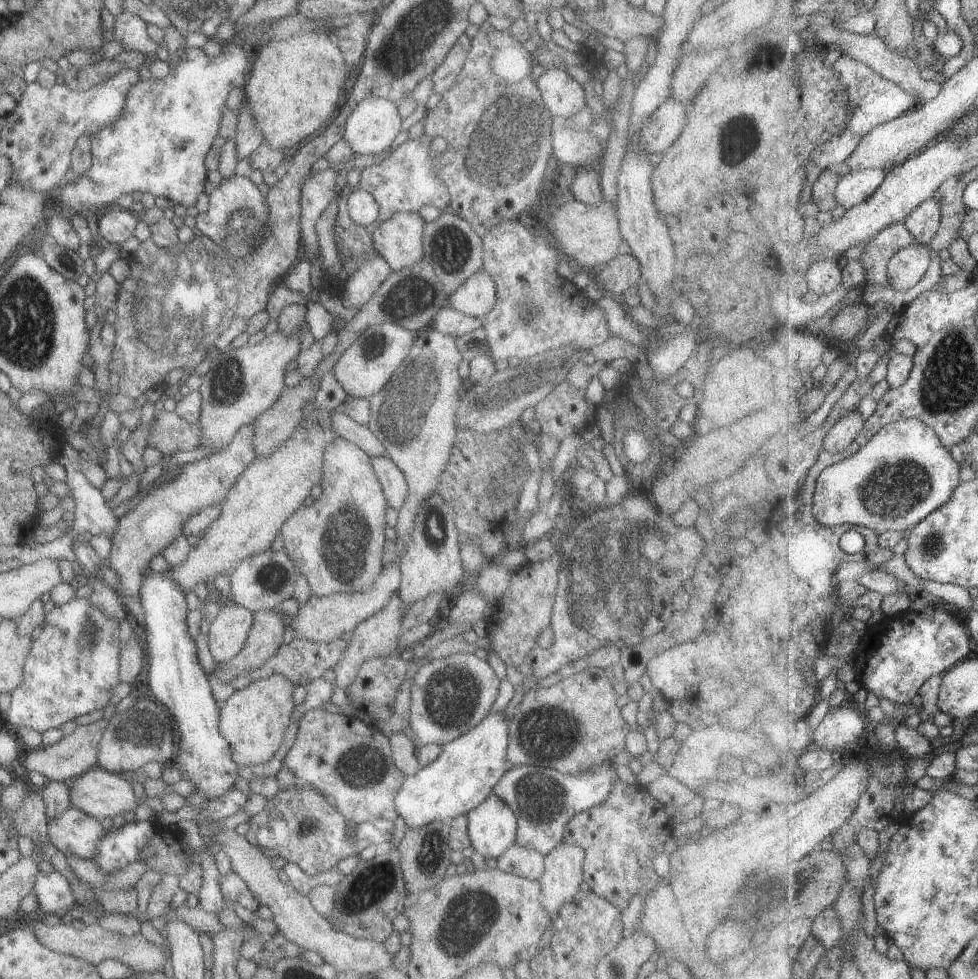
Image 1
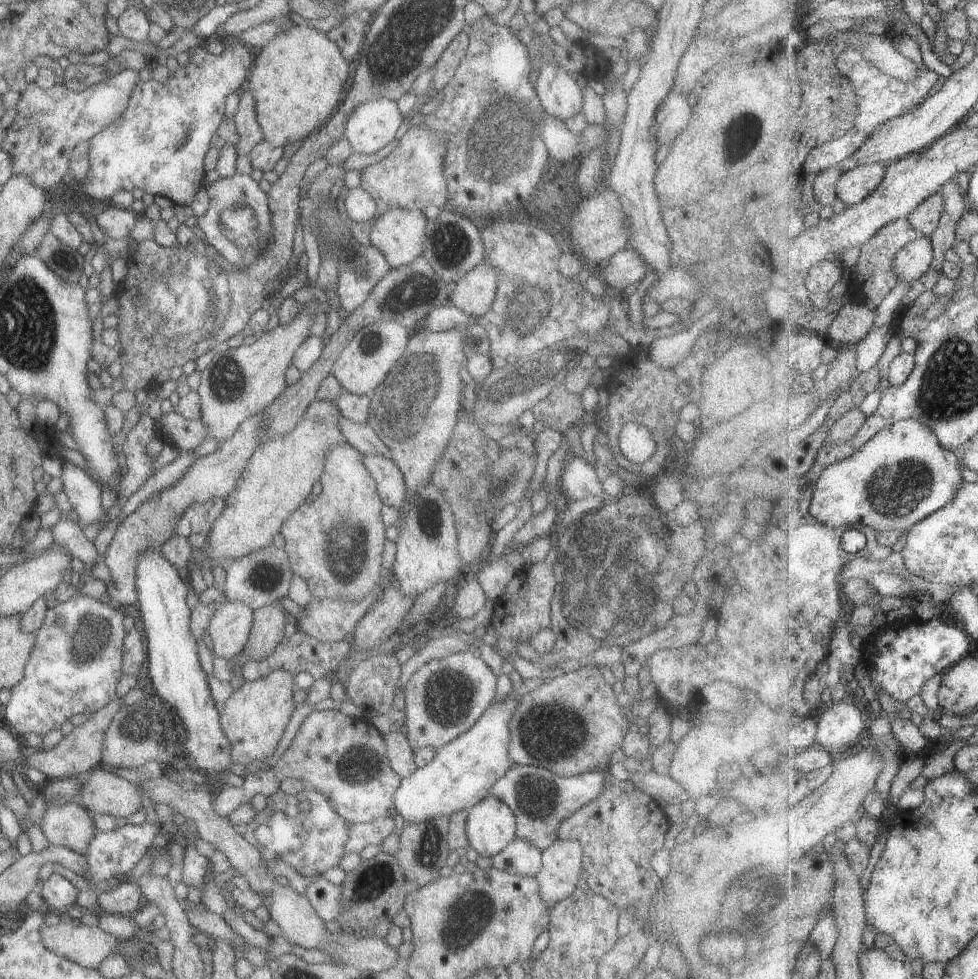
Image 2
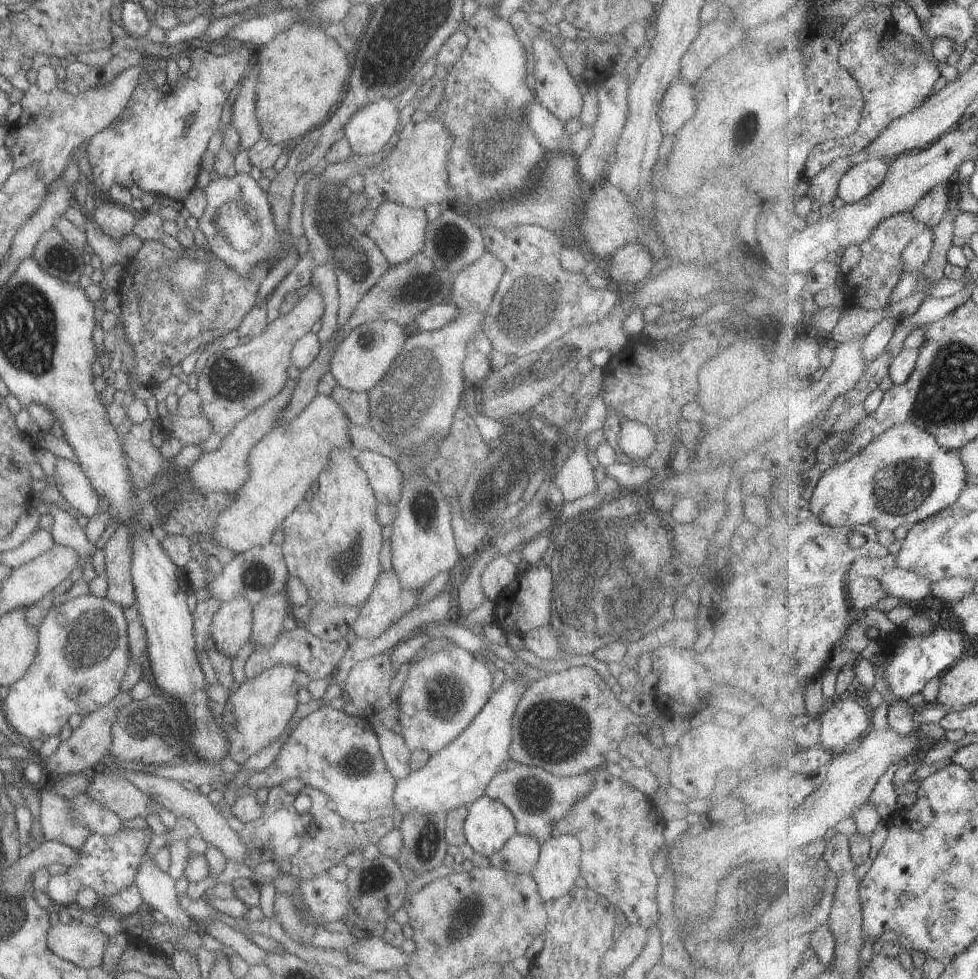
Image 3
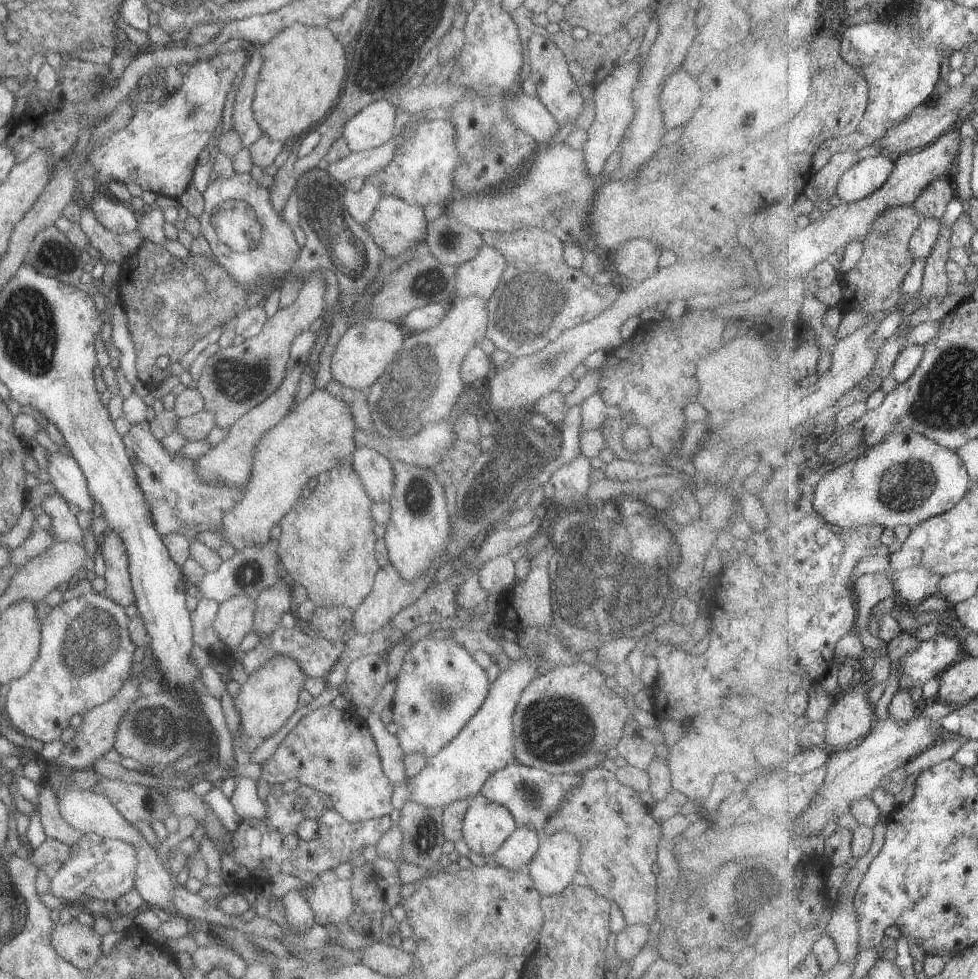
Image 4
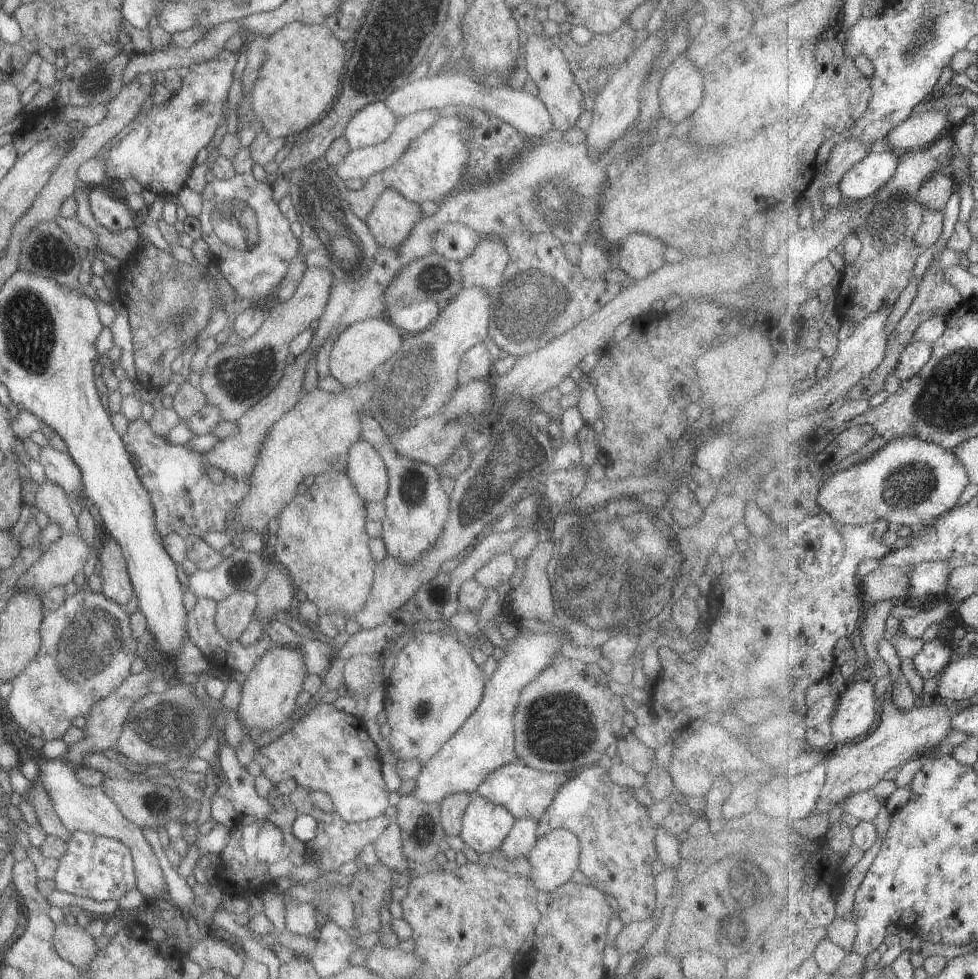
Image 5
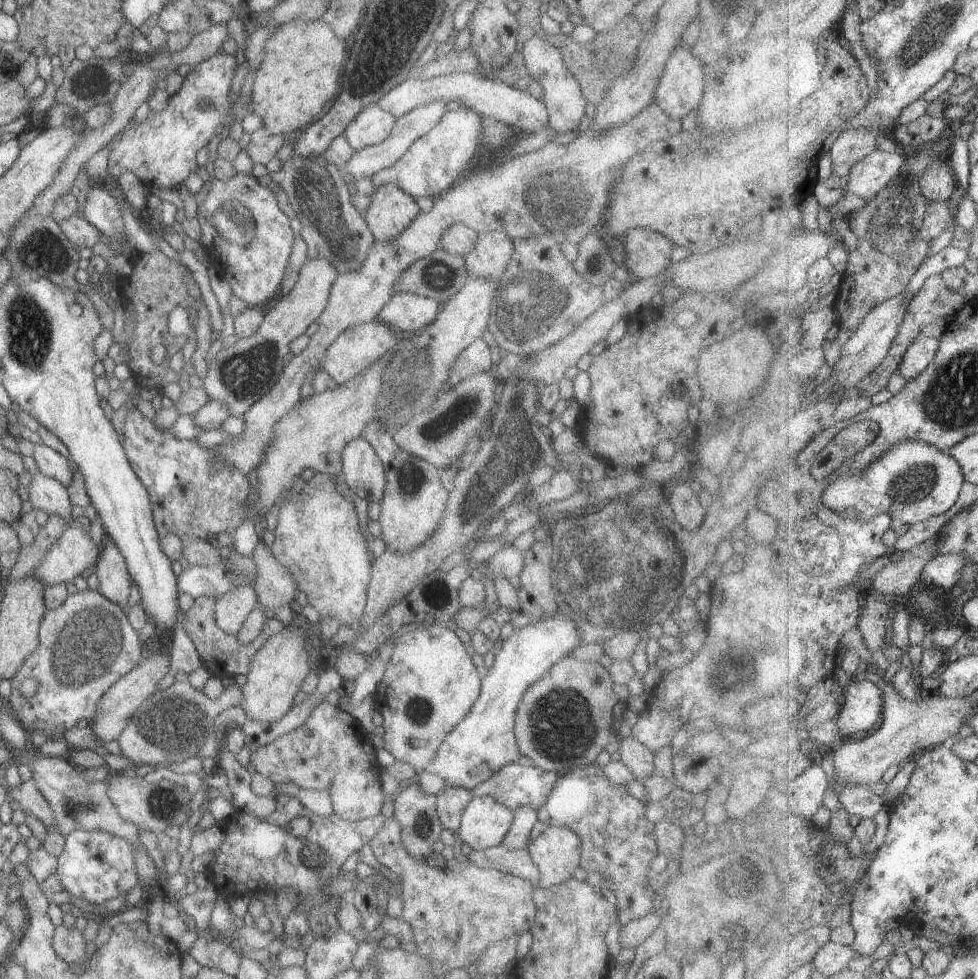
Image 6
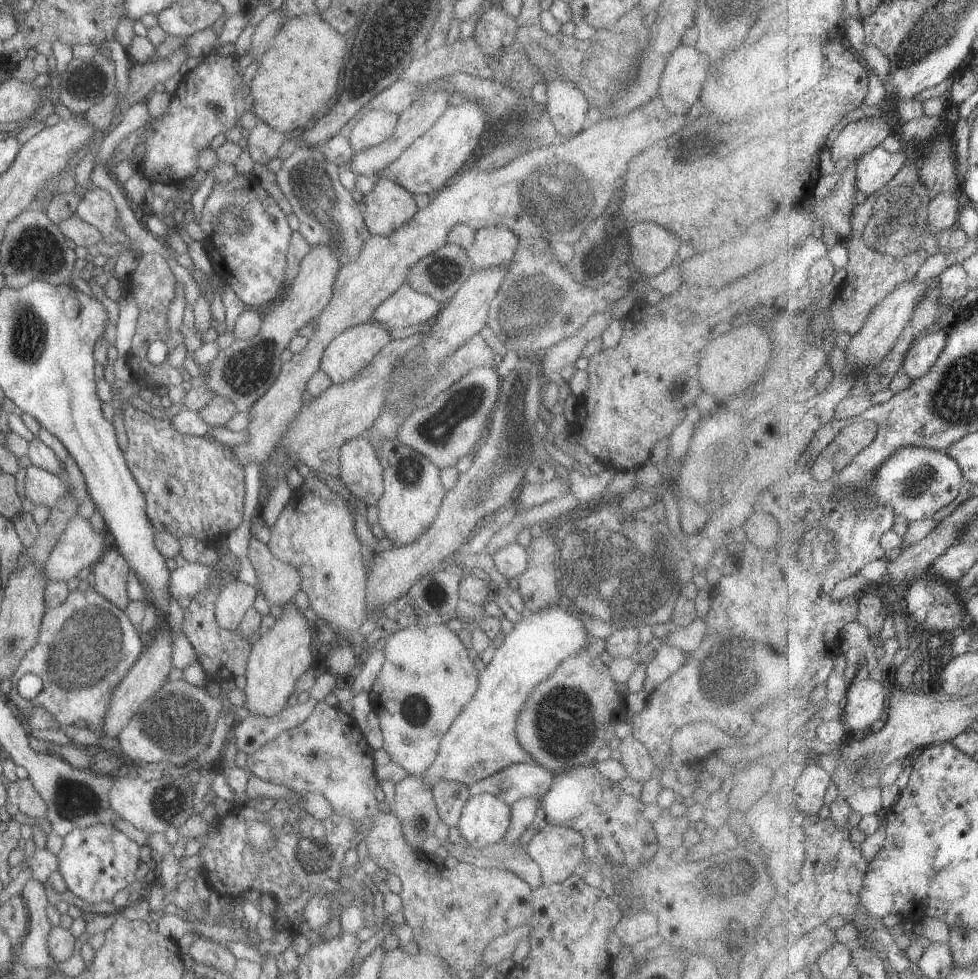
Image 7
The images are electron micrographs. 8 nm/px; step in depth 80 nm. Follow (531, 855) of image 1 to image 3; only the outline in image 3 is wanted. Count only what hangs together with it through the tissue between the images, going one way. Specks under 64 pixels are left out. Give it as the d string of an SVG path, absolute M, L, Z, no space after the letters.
M516 832L488 859L492 867L508 870L513 874L529 875L539 852L540 846L533 837Z

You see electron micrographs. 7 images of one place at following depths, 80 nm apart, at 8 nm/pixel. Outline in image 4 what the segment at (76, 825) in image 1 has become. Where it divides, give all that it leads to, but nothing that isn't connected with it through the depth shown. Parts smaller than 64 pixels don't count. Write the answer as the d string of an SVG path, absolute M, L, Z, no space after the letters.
M50 786L38 788L38 801L35 805L35 812L39 815L46 838L58 840L70 847L83 834L80 830L71 828L59 814L58 800Z

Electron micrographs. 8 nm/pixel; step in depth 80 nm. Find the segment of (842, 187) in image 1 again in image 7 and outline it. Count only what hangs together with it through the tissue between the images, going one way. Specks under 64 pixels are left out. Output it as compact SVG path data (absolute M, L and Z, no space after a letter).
M881 147L862 156L856 163L856 185L865 196L870 197L887 186L908 163L907 156L891 153Z

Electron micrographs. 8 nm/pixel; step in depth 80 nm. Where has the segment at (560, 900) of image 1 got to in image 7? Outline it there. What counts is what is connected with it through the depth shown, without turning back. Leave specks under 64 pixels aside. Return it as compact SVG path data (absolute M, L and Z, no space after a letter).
M545 825L523 849L540 870L541 885L560 883L581 870L581 844L586 842L572 826Z

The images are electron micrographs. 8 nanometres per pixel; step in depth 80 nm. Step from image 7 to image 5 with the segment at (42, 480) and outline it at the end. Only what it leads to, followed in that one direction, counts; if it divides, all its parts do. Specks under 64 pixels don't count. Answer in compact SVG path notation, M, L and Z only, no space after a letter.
M47 480L36 487L35 508L43 511L51 522L57 524L60 534L78 533L76 517L71 513L68 496L63 489Z

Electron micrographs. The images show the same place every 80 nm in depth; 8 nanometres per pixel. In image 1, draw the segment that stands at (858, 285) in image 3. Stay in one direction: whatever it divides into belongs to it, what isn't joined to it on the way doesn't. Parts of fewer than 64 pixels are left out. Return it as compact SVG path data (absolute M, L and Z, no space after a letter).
M897 223L883 229L875 238L867 243L861 255L869 285L889 287L889 261L897 252L916 242L913 233L905 223Z

